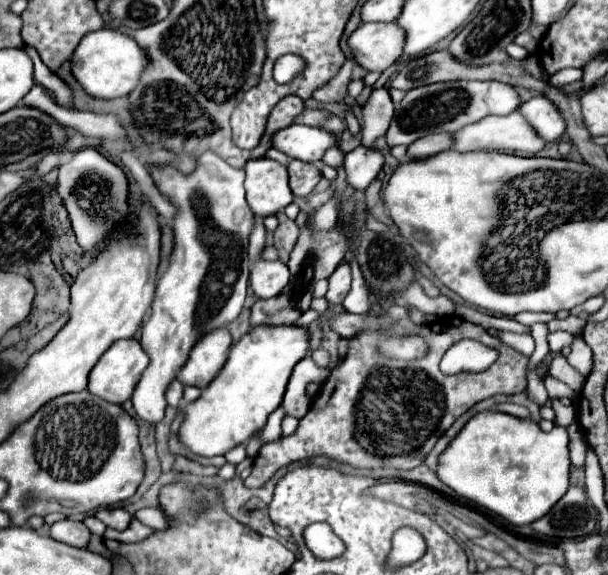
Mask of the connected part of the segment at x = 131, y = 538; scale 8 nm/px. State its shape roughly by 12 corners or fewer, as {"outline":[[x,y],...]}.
{"outline":[[133,519],[125,531],[107,529],[105,539],[137,543],[153,533]]}

